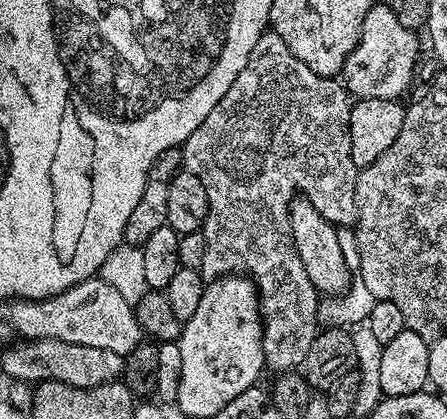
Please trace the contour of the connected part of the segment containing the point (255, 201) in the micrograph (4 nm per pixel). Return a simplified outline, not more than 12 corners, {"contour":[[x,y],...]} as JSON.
{"contour":[[260,35],[181,146],[208,191],[202,279],[245,275],[267,370],[297,370],[320,294],[304,195],[358,219],[352,98]]}

